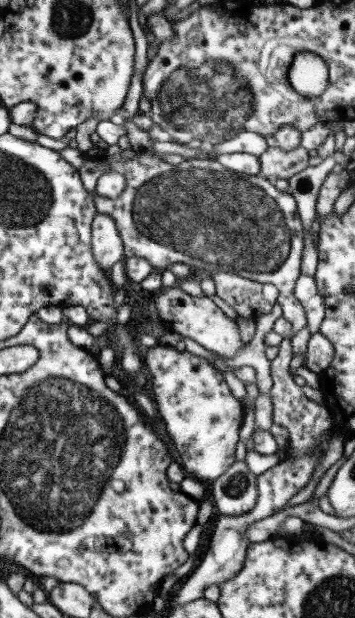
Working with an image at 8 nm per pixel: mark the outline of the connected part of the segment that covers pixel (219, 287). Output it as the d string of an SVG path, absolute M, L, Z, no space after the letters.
M228 272L213 273L212 279L216 295L232 306L239 317L256 320L268 314L277 303L279 290L276 285L259 283Z

